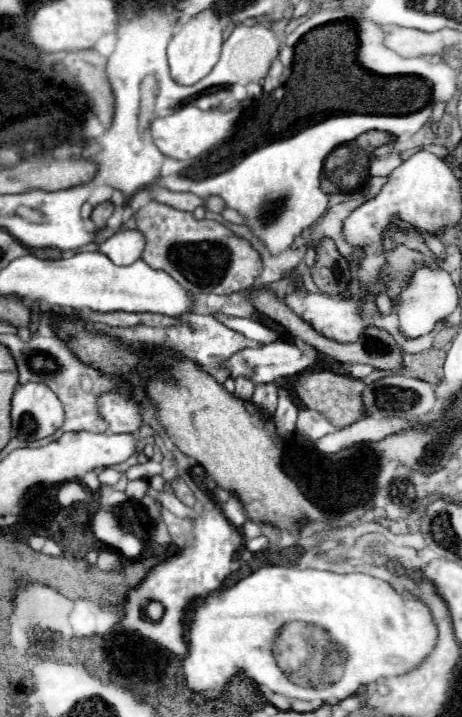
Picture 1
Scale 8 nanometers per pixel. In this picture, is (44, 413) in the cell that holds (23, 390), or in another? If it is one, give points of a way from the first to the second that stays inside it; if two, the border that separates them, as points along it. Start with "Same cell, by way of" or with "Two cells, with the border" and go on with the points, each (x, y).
Same cell, by way of (34, 401)

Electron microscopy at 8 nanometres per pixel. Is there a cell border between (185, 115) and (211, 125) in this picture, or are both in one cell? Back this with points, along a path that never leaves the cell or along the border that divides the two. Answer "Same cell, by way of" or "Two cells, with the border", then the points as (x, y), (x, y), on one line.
Same cell, by way of (198, 124)

